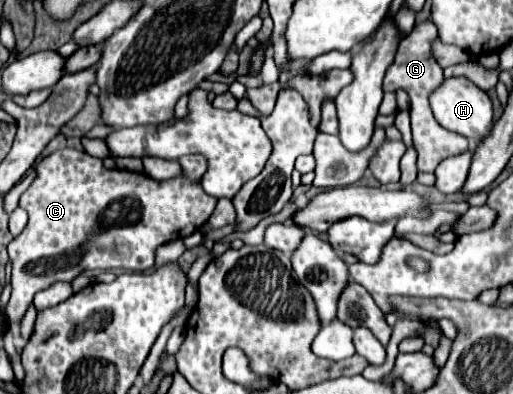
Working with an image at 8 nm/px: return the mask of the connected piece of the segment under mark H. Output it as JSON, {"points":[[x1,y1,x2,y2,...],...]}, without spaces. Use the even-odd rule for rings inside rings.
{"points":[[465,77,445,79,443,85,431,95,431,109,441,127,445,127,453,133,459,133,467,139,473,139,477,143,483,141,493,127,493,103,489,99,489,95,485,91,481,91,479,87,475,87]]}

